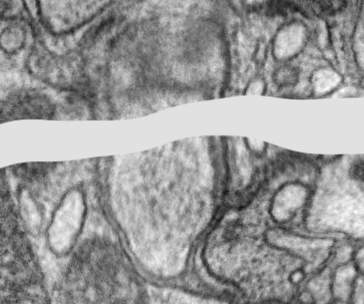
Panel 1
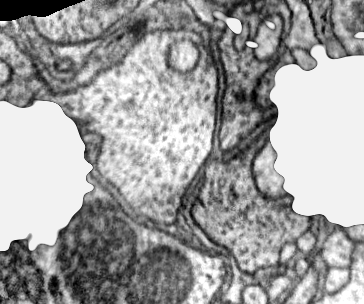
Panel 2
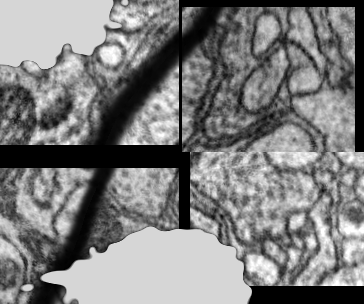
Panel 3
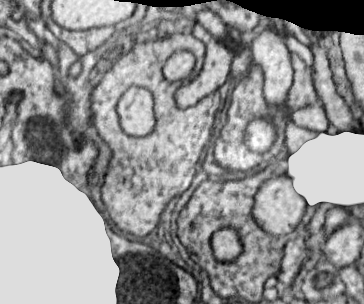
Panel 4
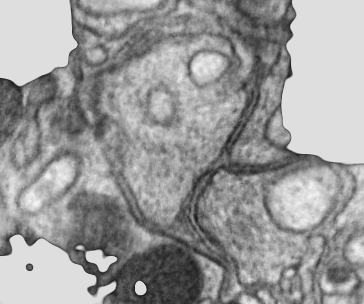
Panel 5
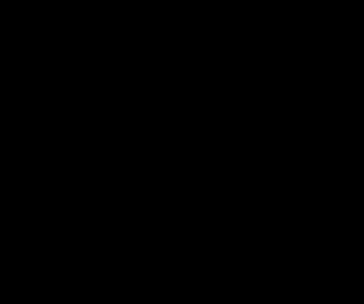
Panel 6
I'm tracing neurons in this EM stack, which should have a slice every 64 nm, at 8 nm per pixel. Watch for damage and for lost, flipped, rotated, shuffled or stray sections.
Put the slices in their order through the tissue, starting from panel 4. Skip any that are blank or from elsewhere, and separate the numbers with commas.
4, 5, 3, 2, 1

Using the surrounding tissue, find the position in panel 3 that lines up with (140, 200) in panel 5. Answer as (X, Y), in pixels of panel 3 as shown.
(117, 194)

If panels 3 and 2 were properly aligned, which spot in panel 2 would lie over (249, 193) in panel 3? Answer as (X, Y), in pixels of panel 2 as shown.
(249, 233)

